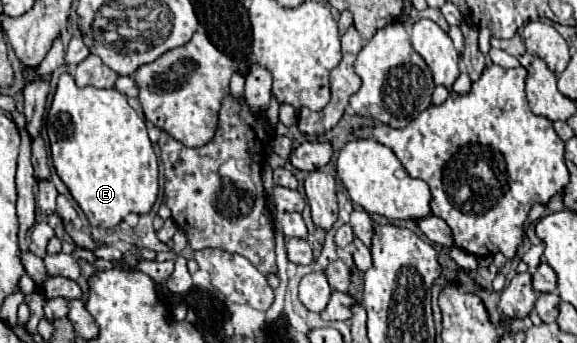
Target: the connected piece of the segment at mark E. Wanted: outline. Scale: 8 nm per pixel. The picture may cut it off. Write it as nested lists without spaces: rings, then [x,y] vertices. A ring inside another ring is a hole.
[[[62,74],[58,80],[58,90],[54,94],[46,132],[50,138],[52,162],[56,166],[58,176],[68,186],[74,200],[84,210],[88,222],[92,226],[114,228],[120,224],[130,212],[146,214],[156,202],[159,192],[158,158],[154,154],[154,146],[148,138],[148,128],[142,116],[128,104],[128,98],[118,90],[98,90],[92,86],[78,88],[70,74]]]

